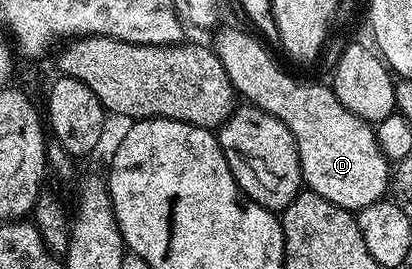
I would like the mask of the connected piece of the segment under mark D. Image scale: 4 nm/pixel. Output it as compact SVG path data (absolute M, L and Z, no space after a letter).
M221 25L212 35L211 50L219 57L223 69L227 69L227 77L238 96L271 113L271 117L279 117L291 129L301 162L301 177L308 190L354 213L386 198L391 163L381 152L376 130L348 111L335 97L332 86L304 83L288 75L269 56L270 48L256 34L248 35L241 27Z

